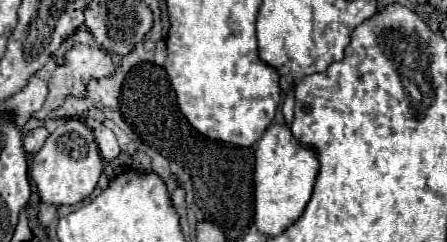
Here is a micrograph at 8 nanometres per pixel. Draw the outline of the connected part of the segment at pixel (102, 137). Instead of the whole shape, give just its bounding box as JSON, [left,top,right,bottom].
[94,126,120,162]

